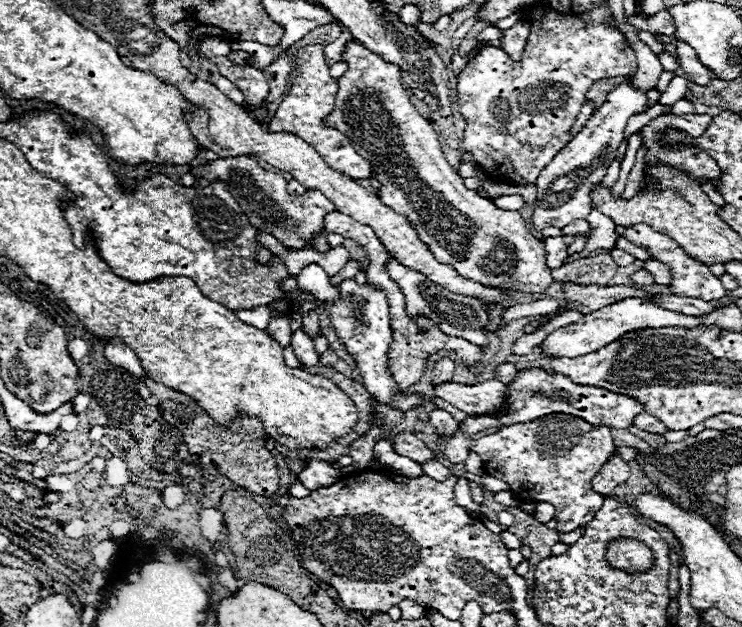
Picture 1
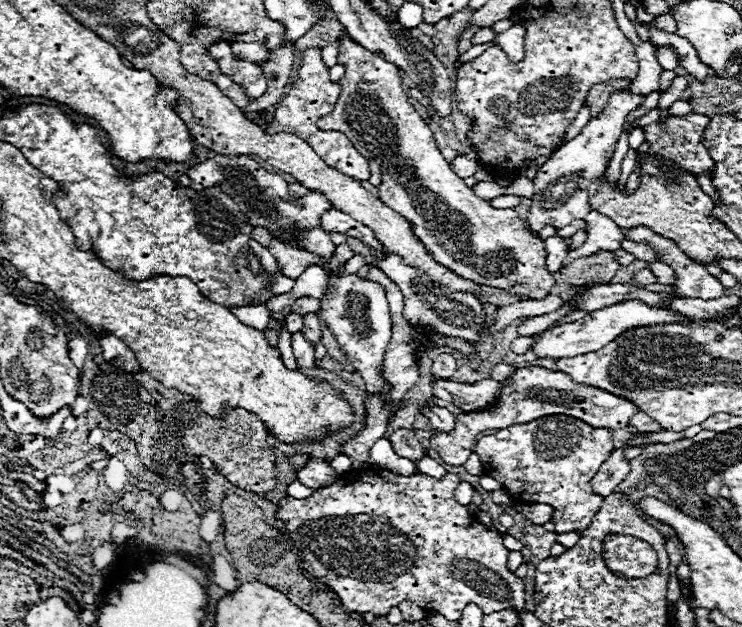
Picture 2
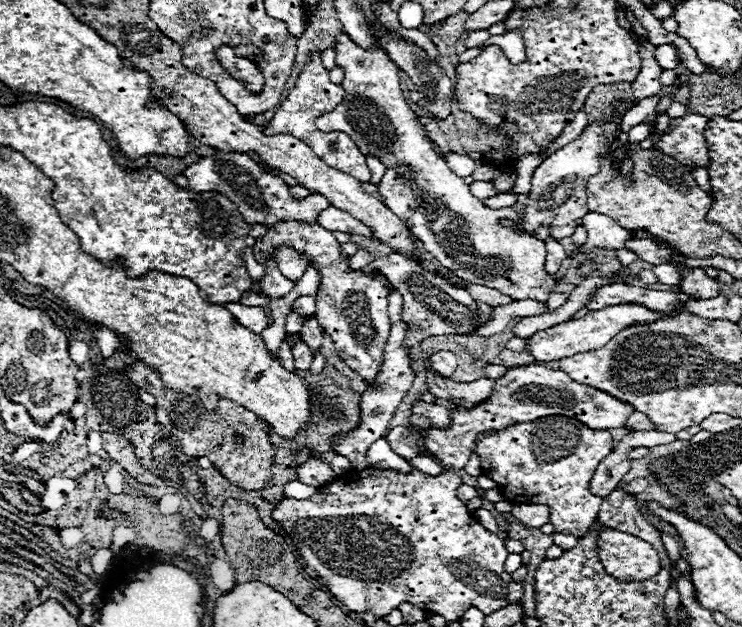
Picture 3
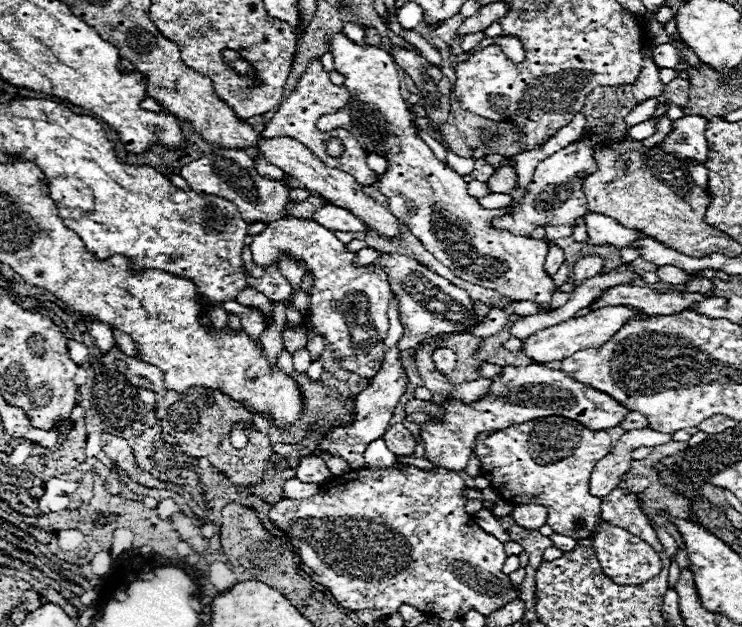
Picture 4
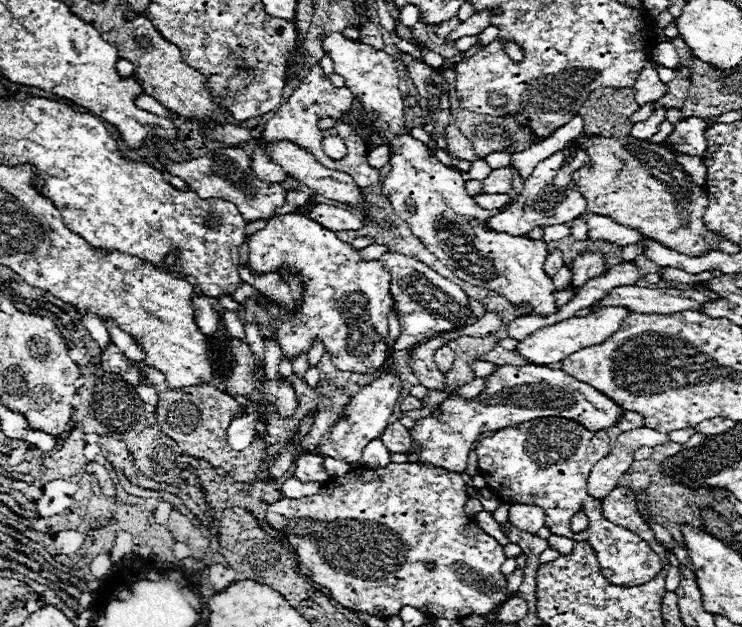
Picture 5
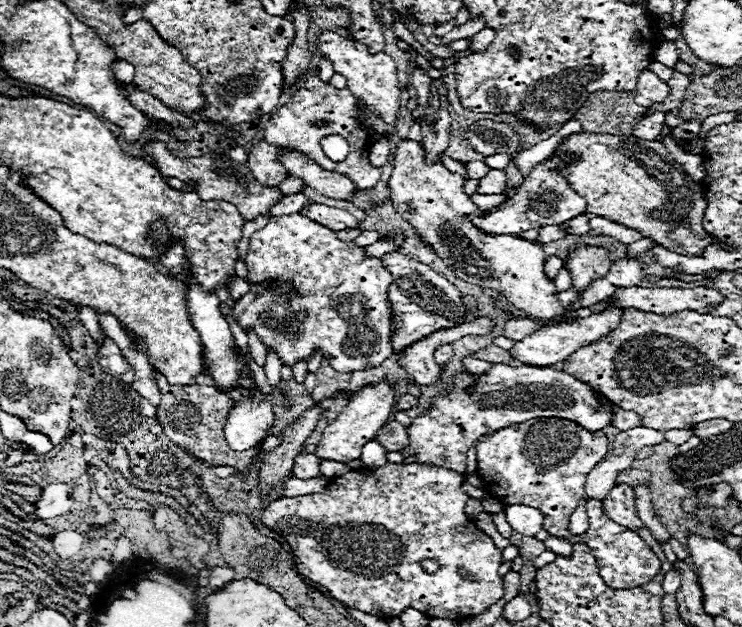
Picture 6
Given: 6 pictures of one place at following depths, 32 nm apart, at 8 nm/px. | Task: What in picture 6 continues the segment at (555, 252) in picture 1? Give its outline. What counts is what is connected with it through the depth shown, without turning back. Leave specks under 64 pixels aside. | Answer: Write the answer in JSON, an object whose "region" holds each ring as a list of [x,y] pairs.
{"region":[[[552,256],[552,258],[550,258],[550,260],[546,260],[546,264],[544,264],[544,274],[546,274],[550,280],[554,280],[562,268],[564,268],[562,258]]]}

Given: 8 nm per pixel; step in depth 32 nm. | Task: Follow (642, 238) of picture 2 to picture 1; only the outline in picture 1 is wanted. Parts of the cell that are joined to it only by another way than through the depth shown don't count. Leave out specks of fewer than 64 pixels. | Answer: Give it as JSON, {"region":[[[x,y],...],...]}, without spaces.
{"region":[[[636,224],[636,226],[626,228],[624,236],[628,240],[632,240],[634,244],[640,244],[640,246],[648,248],[656,260],[664,262],[672,270],[672,294],[688,296],[688,298],[700,298],[700,300],[718,300],[718,298],[726,296],[726,290],[724,290],[722,282],[710,272],[710,268],[706,264],[690,258],[670,236],[662,236],[646,224]]]}

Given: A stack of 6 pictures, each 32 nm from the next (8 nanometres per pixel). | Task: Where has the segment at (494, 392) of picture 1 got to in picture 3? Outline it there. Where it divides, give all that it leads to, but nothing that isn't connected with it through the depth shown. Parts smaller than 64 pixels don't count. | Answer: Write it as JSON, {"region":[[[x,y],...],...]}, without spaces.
{"region":[[[426,364],[424,368],[426,368],[428,390],[434,396],[454,402],[454,404],[460,404],[464,408],[472,408],[474,404],[486,400],[494,386],[494,380],[490,380],[490,378],[480,378],[476,382],[452,382],[450,378],[438,376],[430,364]]]}

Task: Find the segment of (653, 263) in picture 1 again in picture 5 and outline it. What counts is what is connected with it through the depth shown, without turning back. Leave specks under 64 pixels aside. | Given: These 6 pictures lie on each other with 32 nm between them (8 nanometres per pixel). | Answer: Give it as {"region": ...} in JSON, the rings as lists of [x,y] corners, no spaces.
{"region":[[[664,268],[662,280],[672,280],[672,282],[680,282],[680,284],[690,284],[690,282],[709,281],[713,278],[711,272],[702,272],[700,274],[686,274],[682,270],[676,268]]]}

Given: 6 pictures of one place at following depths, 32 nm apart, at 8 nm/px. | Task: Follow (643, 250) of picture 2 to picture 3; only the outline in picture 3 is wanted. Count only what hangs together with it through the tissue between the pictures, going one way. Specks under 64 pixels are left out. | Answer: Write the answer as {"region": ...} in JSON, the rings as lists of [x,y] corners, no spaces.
{"region":[[[628,240],[626,248],[634,250],[640,260],[650,264],[668,264],[674,258],[674,254],[668,248],[660,248],[652,240]]]}

